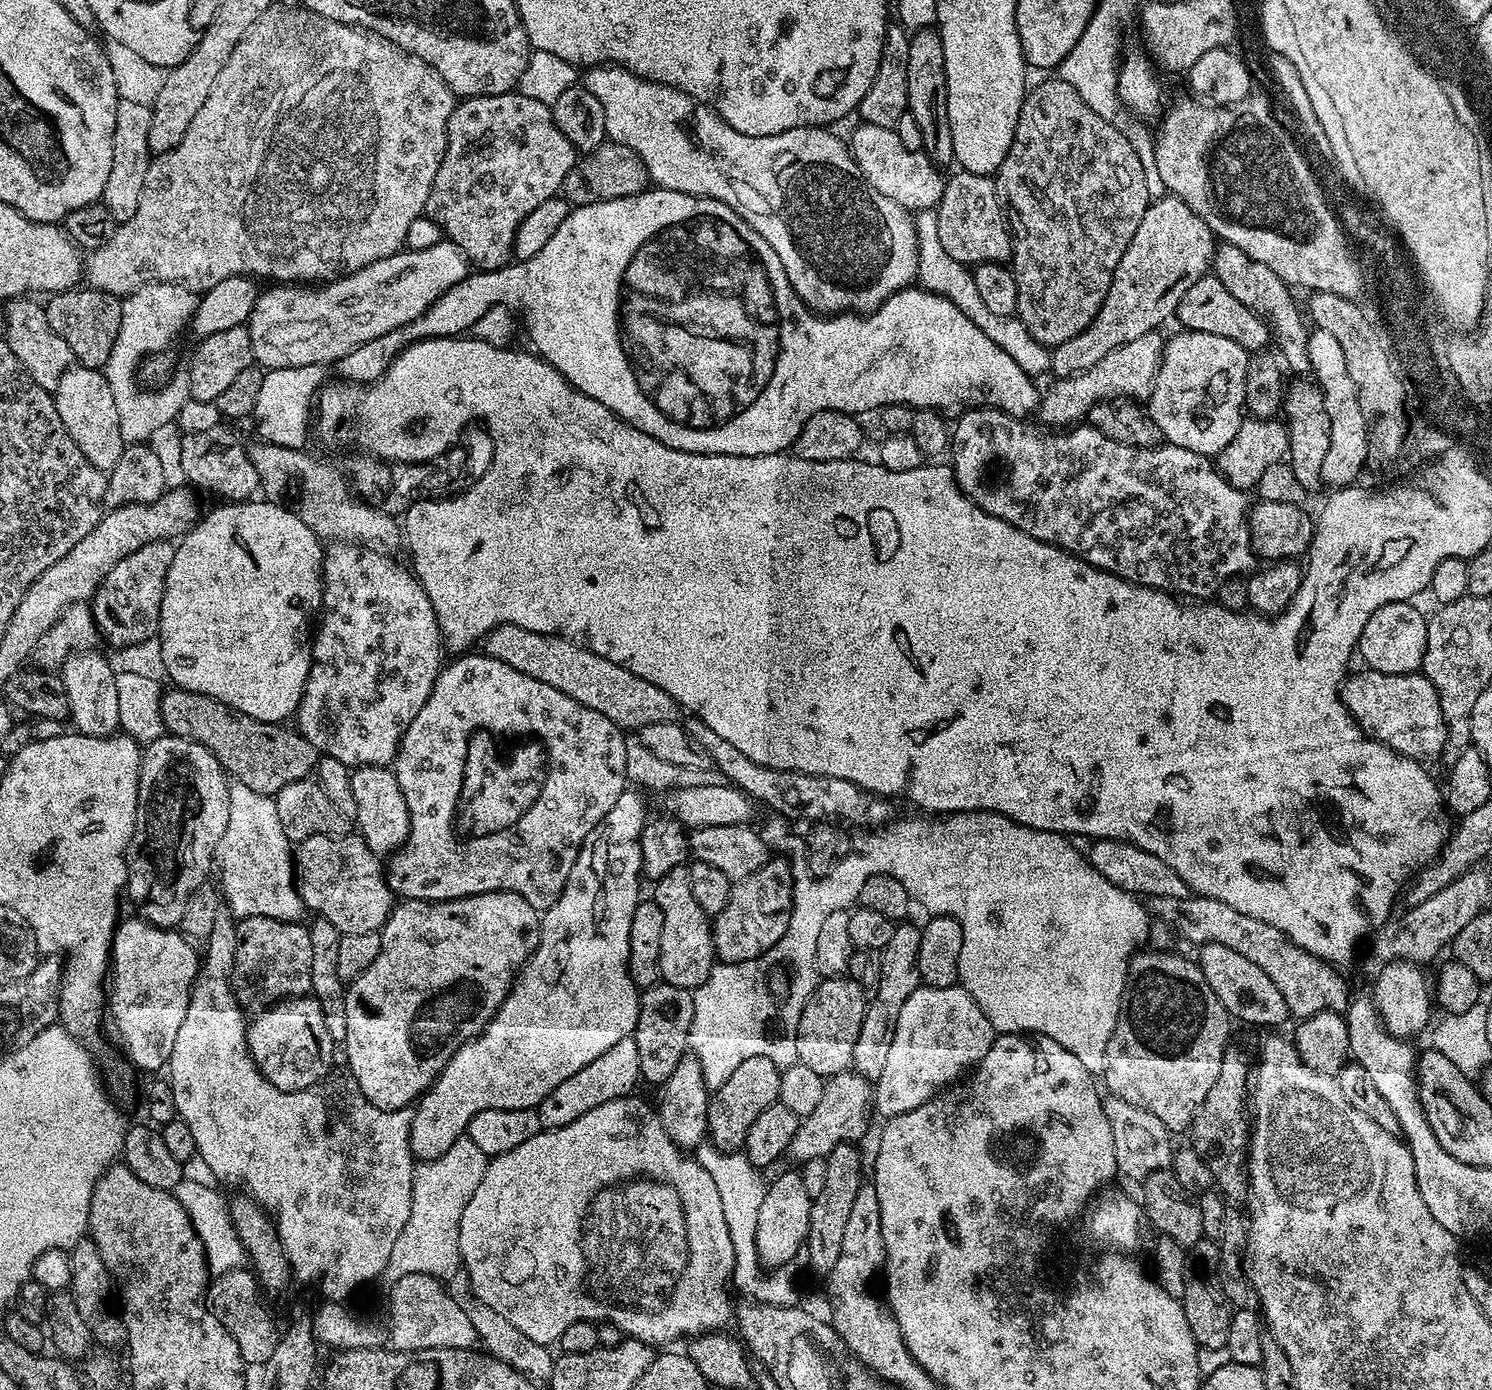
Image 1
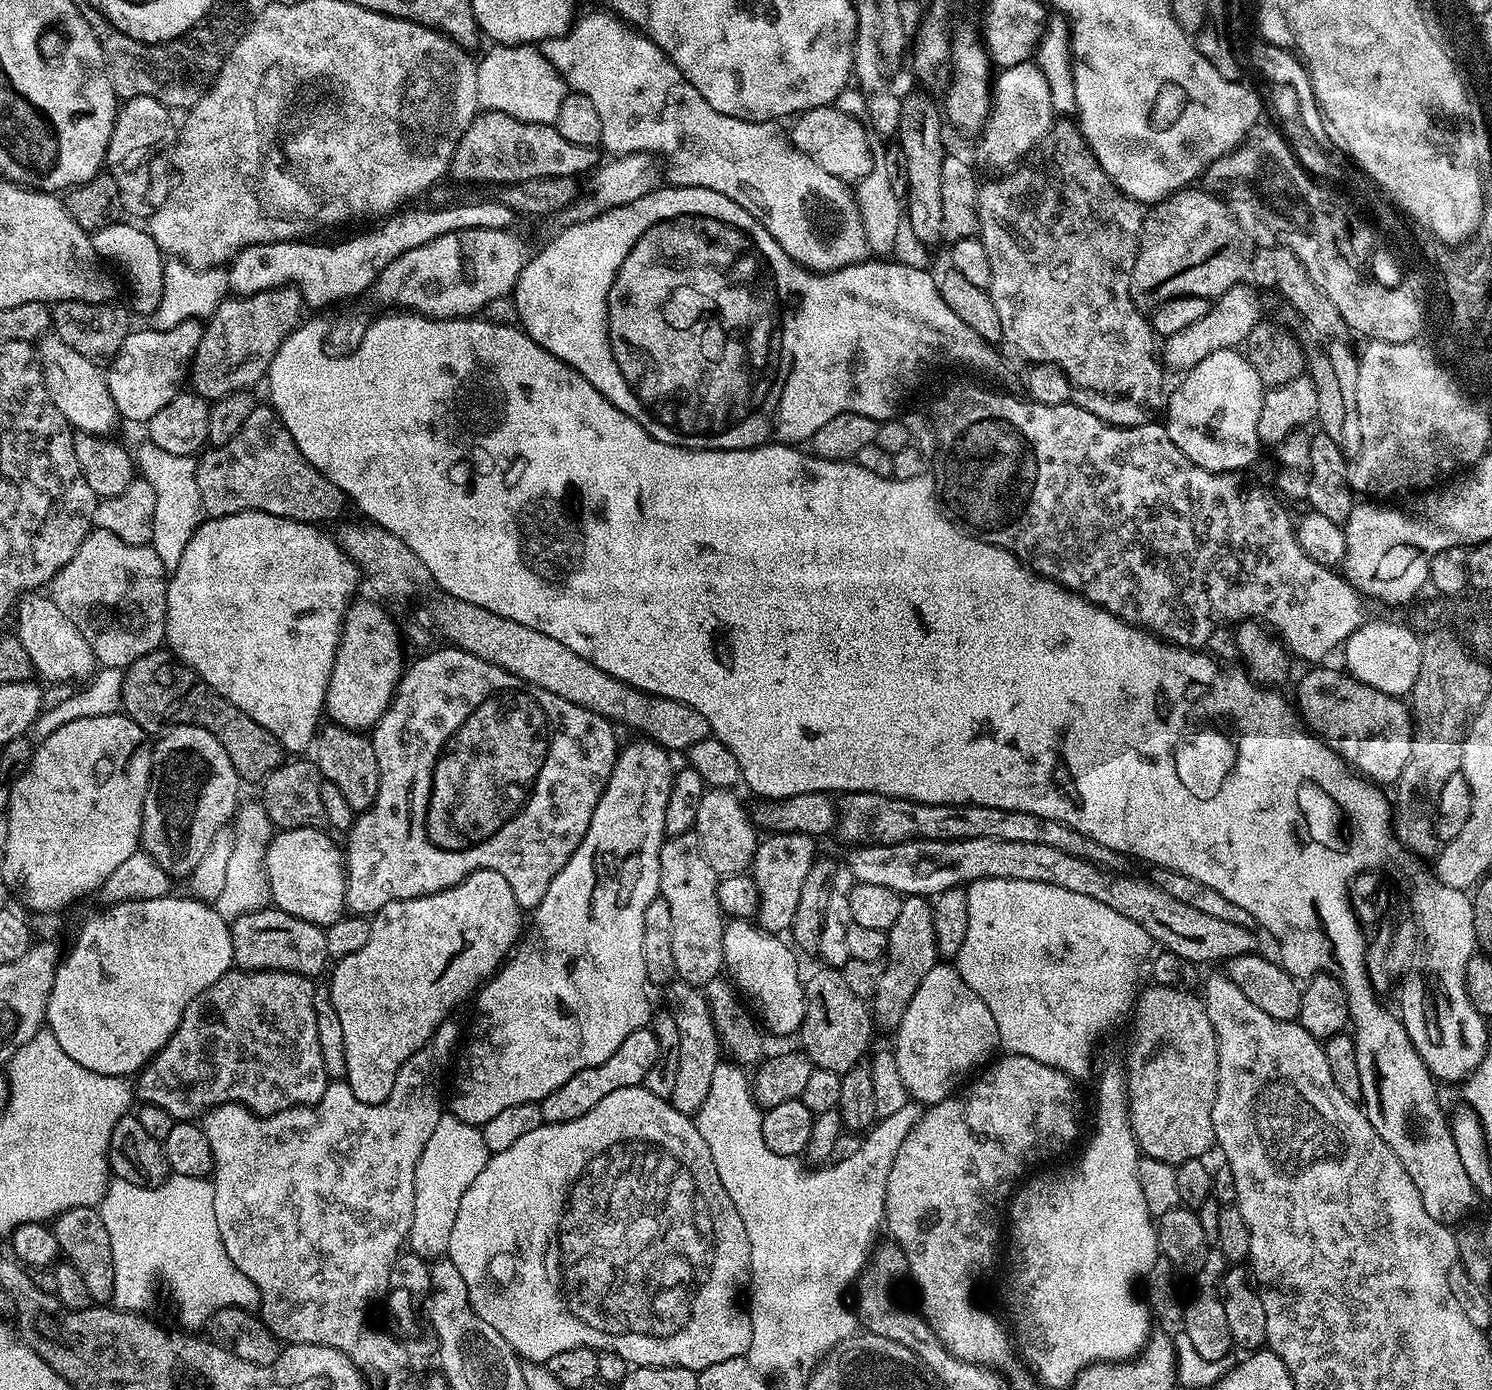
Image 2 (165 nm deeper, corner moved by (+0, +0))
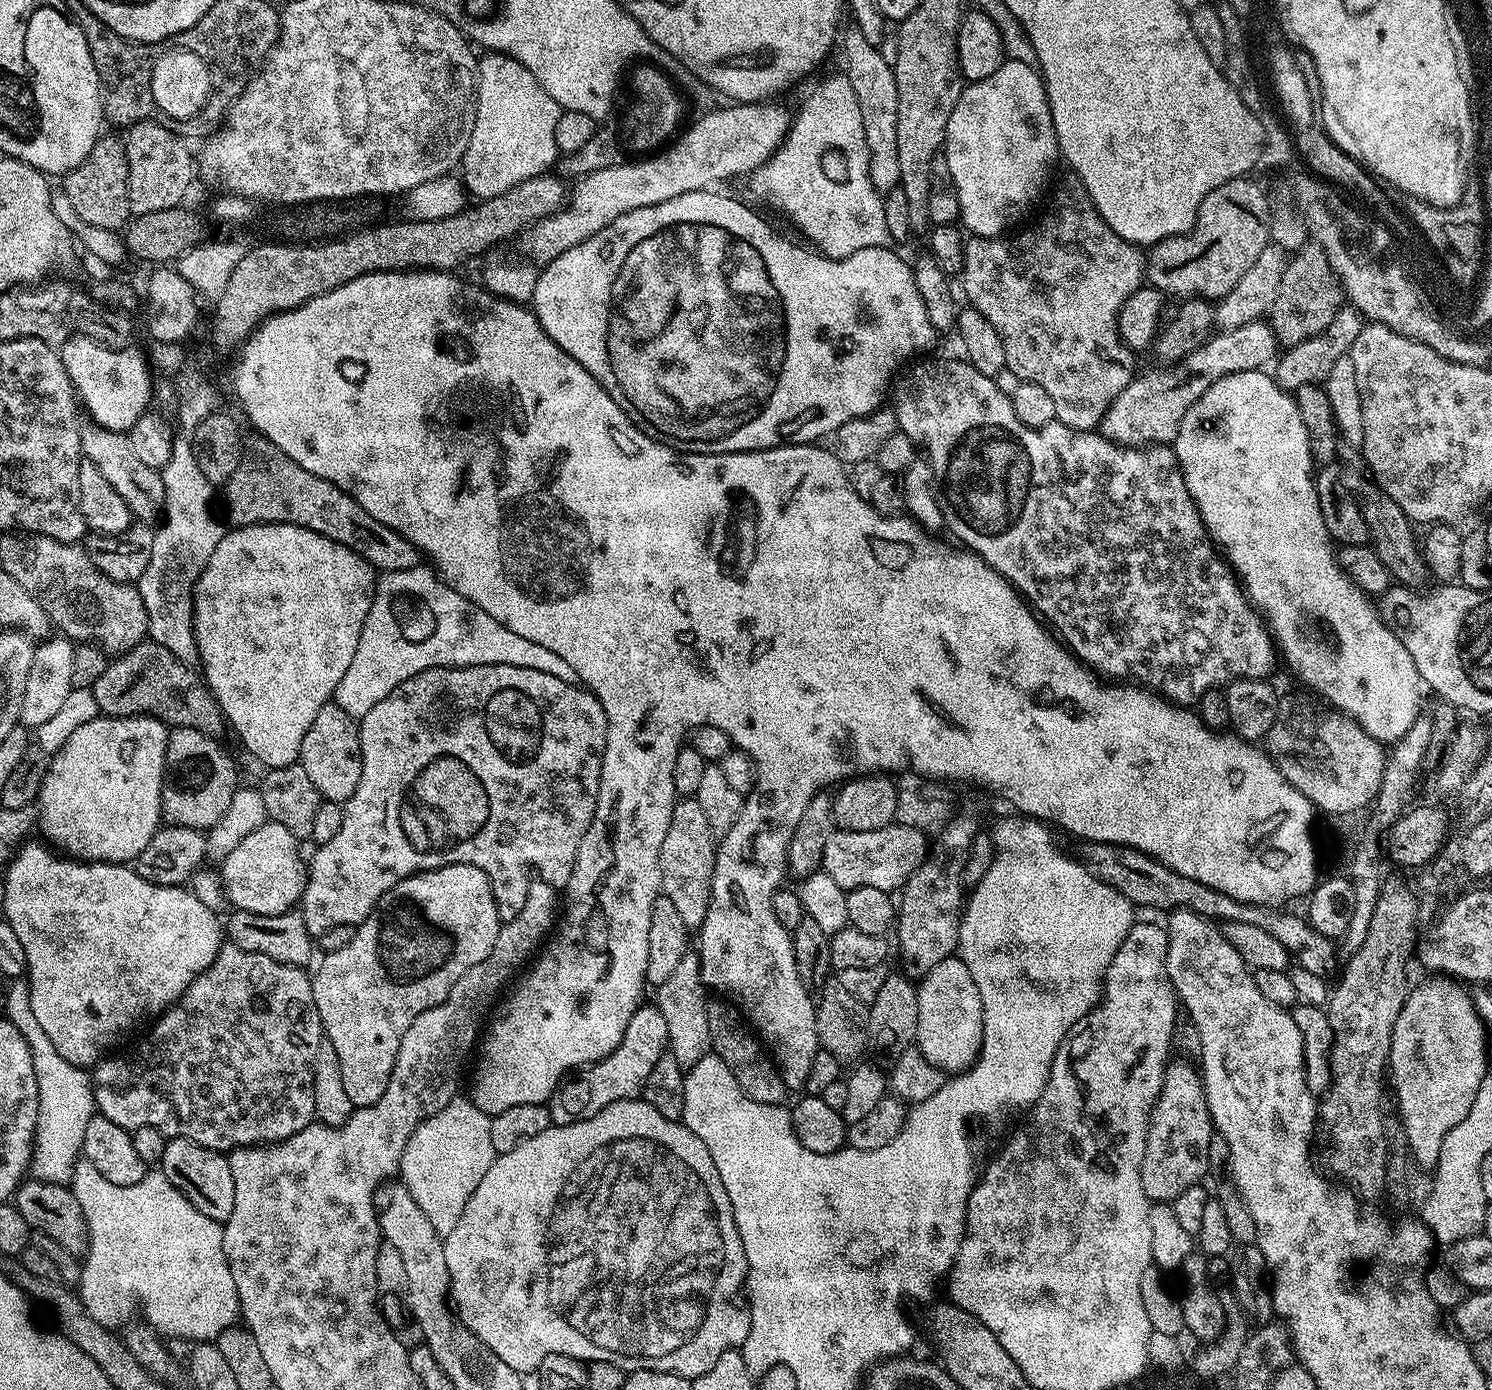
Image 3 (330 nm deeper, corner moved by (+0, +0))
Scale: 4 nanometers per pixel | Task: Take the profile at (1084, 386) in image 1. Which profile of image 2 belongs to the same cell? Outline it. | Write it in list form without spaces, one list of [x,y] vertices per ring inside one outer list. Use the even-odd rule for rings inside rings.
[[[1248,282],[1236,284],[1229,292],[1224,292],[1211,301],[1208,312],[1204,317],[1198,318],[1198,322],[1186,326],[1186,330],[1178,330],[1178,334],[1163,341],[1163,363],[1169,369],[1172,367],[1187,370],[1202,362],[1202,358],[1210,358],[1214,350],[1239,349],[1250,334],[1250,330],[1254,330],[1254,326],[1259,324],[1261,319],[1260,300],[1256,297],[1255,290],[1248,285]]]

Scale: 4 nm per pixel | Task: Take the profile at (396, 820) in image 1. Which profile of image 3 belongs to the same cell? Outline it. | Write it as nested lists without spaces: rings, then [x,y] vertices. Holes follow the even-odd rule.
[[[329,702],[318,710],[306,738],[302,738],[302,750],[298,761],[306,770],[310,782],[326,800],[343,802],[358,790],[358,778],[362,778],[362,750],[360,749],[360,725],[346,710]]]

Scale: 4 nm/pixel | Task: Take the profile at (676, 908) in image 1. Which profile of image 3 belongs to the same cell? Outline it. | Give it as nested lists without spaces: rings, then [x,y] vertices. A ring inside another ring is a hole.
[[[694,798],[677,799],[672,817],[670,818],[670,826],[666,830],[666,838],[662,838],[662,846],[660,847],[660,887],[663,895],[670,898],[670,902],[674,902],[674,907],[678,909],[678,914],[682,918],[682,922],[686,922],[686,926],[690,930],[696,930],[704,924],[704,919],[709,919],[710,909],[714,904],[714,891],[712,892],[712,879],[716,876],[716,840],[710,822],[706,822],[706,814],[702,810],[702,806],[698,806],[698,802]]]

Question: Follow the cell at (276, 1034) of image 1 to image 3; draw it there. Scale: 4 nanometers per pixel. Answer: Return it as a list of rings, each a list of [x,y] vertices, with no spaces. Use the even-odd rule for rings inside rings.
[[[231,942],[221,943],[220,953],[214,958],[214,962],[210,962],[210,966],[202,970],[202,974],[198,974],[194,982],[190,982],[190,986],[180,995],[175,1005],[153,1024],[156,1025],[149,1030],[148,1037],[128,1057],[109,1055],[91,1069],[92,1097],[96,1103],[96,1112],[110,1118],[110,1122],[129,1130],[142,1126],[154,1126],[154,1130],[158,1130],[163,1136],[169,1138],[185,1136],[188,1140],[227,1154],[233,1148],[241,1146],[274,1144],[277,1140],[285,1140],[298,1134],[298,1130],[302,1130],[307,1124],[316,1120],[312,1075],[314,1074],[314,1054],[318,1054],[322,1029],[318,1006],[314,1002],[312,977],[303,967],[274,962],[274,958],[266,958],[266,954],[254,954],[250,950],[242,950],[242,946]]]

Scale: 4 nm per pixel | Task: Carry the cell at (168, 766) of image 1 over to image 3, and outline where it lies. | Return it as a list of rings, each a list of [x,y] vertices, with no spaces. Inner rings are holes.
[[[172,728],[169,731],[162,790],[162,816],[168,824],[209,830],[226,813],[238,781],[236,764],[220,743],[217,737],[207,736],[193,728]]]

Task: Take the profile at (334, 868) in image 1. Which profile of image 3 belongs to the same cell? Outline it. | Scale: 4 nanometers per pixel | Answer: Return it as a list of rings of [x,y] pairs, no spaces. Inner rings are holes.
[[[267,823],[242,838],[219,865],[220,881],[233,909],[250,914],[282,914],[293,911],[304,895],[306,864],[296,857],[297,837],[286,826]]]

